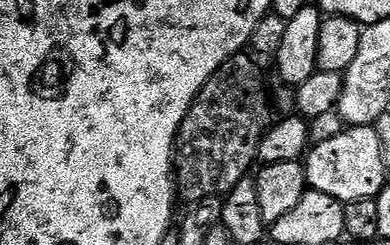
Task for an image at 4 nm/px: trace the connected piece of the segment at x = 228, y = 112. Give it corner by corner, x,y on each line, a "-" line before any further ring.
240,53
225,60
215,76
197,93
187,116
183,118
179,135
175,139
175,182
178,194
182,198
184,195
189,201
188,204
198,205
203,199
214,195
227,196
241,180
252,174
256,166
263,135
273,122
273,103
269,95
267,99
267,83
263,80
263,71
254,61
256,62
247,53

